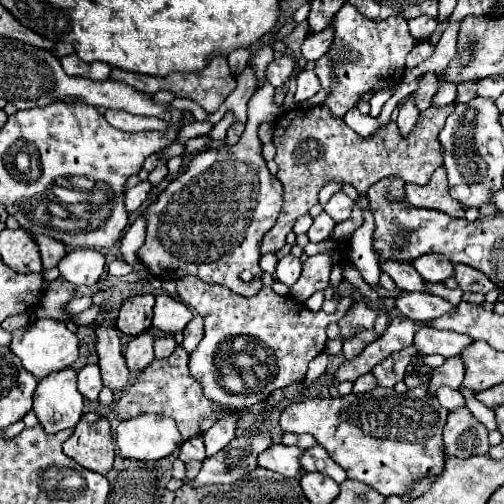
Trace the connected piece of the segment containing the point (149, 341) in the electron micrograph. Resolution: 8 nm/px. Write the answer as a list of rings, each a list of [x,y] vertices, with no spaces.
[[[143,331],[141,335],[135,335],[125,351],[125,359],[127,359],[127,367],[129,371],[137,373],[143,371],[151,361],[153,361],[153,343],[155,343],[155,335],[151,331]]]

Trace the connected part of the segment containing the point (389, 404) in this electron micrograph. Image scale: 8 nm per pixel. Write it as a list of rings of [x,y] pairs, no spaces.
[[[427,385],[409,389],[405,395],[397,395],[395,389],[377,387],[365,395],[343,395],[343,397],[311,397],[307,401],[291,403],[281,411],[279,425],[287,433],[309,433],[321,447],[327,449],[329,457],[345,469],[349,479],[367,483],[381,495],[403,495],[407,487],[425,475],[437,475],[443,471],[443,441],[441,431],[447,419],[447,409],[439,405],[435,397],[427,395]]]

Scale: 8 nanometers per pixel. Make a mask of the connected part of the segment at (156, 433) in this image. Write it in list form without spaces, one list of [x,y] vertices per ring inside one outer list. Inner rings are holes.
[[[139,415],[117,425],[115,443],[125,459],[157,461],[171,455],[183,441],[171,417]]]

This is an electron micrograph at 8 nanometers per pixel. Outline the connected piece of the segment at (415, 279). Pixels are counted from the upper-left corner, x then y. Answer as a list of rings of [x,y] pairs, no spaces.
[[[387,259],[387,261],[381,261],[379,267],[381,267],[383,273],[387,273],[395,281],[397,289],[401,289],[401,291],[423,291],[425,281],[413,269],[411,263],[401,263],[401,261],[395,261],[395,259]]]

